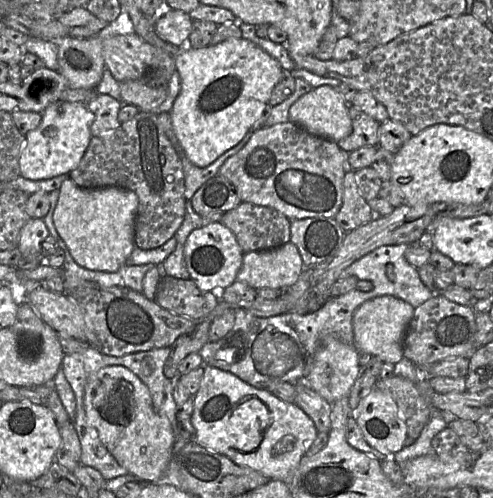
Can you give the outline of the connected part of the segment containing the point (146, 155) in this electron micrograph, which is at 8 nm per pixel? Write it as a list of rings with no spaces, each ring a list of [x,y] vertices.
[[[139,111],[134,118],[124,123],[115,129],[115,130],[108,130],[105,132],[105,136],[92,136],[89,146],[79,164],[79,166],[69,173],[69,178],[74,181],[74,183],[85,189],[93,189],[93,188],[102,188],[102,187],[109,187],[109,186],[117,186],[122,187],[125,189],[132,190],[136,193],[138,197],[138,208],[135,220],[135,231],[134,231],[134,242],[137,247],[142,250],[151,250],[164,245],[168,240],[174,237],[175,233],[181,226],[184,216],[185,216],[185,197],[184,197],[184,173],[182,162],[174,149],[173,145],[171,144],[169,138],[165,134],[163,127],[159,121],[159,114],[153,112],[145,112]]]

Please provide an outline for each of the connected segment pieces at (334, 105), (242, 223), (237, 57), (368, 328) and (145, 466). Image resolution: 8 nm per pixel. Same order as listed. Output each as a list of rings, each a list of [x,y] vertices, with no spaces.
[[[328,85],[301,96],[290,107],[289,118],[307,132],[335,142],[352,133],[348,104],[335,87]]]
[[[242,201],[236,208],[224,213],[220,222],[234,233],[236,240],[244,253],[271,250],[290,242],[291,220],[273,208]]]
[[[243,37],[199,49],[186,45],[179,49],[175,61],[181,86],[170,112],[172,125],[189,161],[205,168],[236,146],[261,119],[281,79],[282,67]]]
[[[384,295],[361,304],[353,313],[355,349],[379,357],[384,363],[396,364],[403,357],[403,339],[413,317],[414,307],[394,296]]]
[[[118,365],[99,369],[86,383],[84,404],[89,425],[97,430],[100,441],[120,466],[147,482],[155,482],[164,475],[173,456],[175,434],[169,422],[154,409],[150,391],[137,375]]]

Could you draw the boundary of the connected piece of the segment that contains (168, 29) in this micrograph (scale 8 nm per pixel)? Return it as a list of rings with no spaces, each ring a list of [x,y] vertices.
[[[171,9],[155,23],[155,30],[163,41],[182,47],[182,44],[188,42],[192,23],[188,13]]]

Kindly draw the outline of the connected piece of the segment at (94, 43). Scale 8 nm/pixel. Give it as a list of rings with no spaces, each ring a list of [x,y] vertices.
[[[67,36],[57,44],[57,71],[66,79],[68,87],[95,90],[106,68],[101,39]]]

